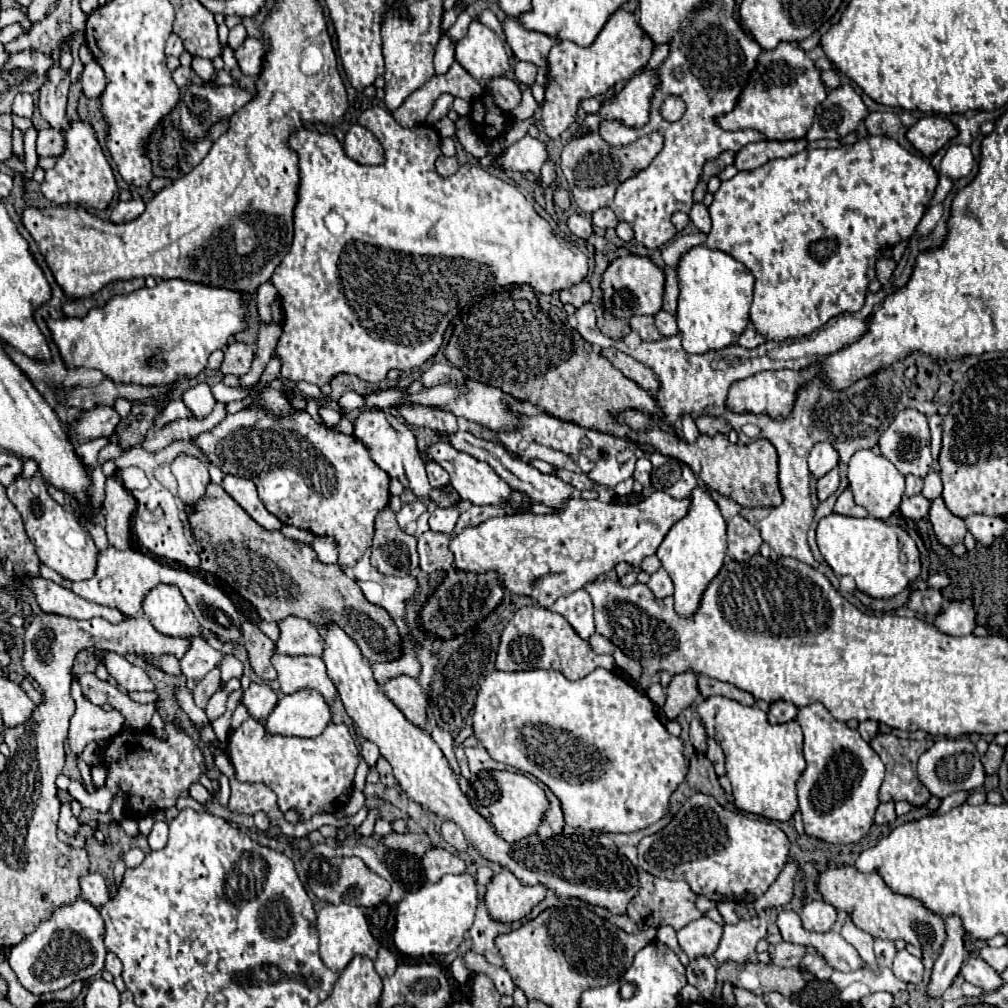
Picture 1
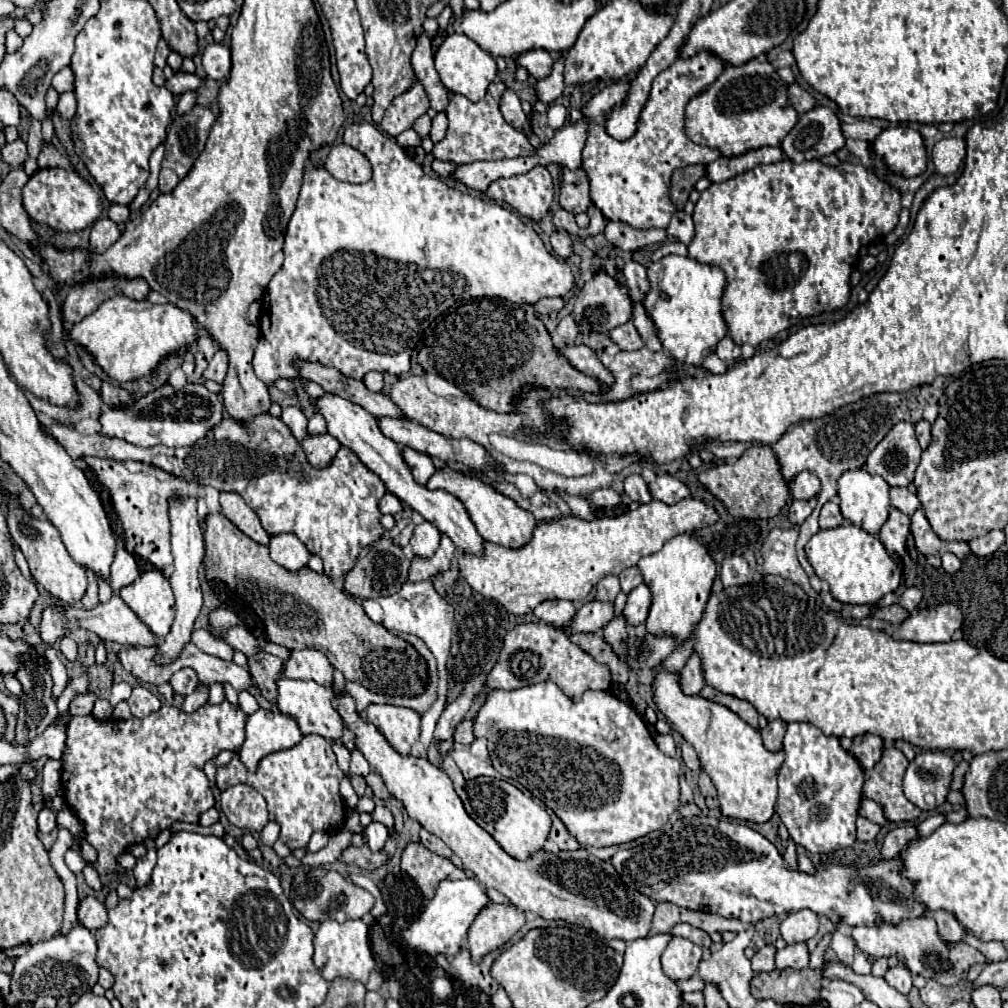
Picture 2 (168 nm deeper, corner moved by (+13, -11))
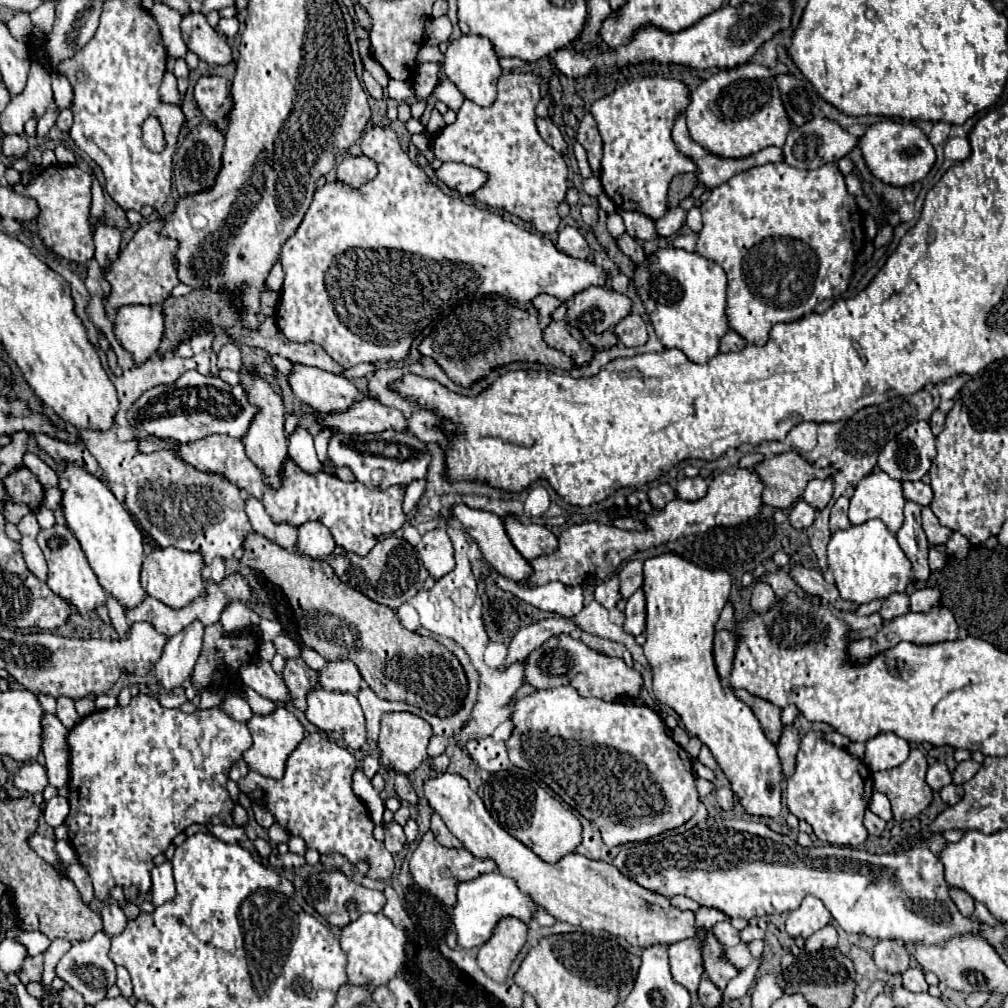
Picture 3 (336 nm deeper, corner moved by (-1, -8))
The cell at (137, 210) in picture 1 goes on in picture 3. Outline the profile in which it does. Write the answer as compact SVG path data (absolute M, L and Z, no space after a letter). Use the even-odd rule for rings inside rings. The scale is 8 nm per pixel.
M101 224L95 234L93 234L93 244L95 244L95 260L99 262L101 270L105 272L111 262L117 260L119 254L119 244L121 244L121 232L117 228Z

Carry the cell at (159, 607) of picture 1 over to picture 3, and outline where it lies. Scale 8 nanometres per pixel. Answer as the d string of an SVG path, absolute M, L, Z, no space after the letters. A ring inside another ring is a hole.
M173 546L153 548L153 552L147 554L143 560L141 584L149 596L161 600L163 604L171 608L185 608L187 604L191 604L191 600L195 600L195 596L199 596L199 592L205 586L203 568L205 562L201 552L185 552Z

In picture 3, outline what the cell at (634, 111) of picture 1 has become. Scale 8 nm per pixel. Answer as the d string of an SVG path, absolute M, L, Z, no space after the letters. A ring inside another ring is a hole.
M443 162L441 168L437 168L435 172L445 186L457 190L459 194L471 194L477 188L481 188L487 180L487 174L483 174L481 170L459 162Z

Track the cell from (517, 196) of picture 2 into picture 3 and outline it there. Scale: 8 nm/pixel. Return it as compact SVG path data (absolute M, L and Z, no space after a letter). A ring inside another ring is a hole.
M507 72L499 78L499 94L497 100L489 108L479 108L477 104L465 100L461 110L457 112L457 120L445 126L431 142L431 150L437 160L453 160L463 162L467 166L475 166L487 174L487 182L469 194L481 204L491 208L501 208L525 222L531 222L537 232L553 234L561 222L557 214L557 206L563 202L567 192L567 164L559 152L555 152L537 132L537 116L535 106L541 100L539 76L535 74L521 74L521 72Z

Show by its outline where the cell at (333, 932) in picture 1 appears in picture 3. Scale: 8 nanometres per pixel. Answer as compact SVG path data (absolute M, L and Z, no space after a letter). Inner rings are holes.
M363 914L343 928L341 948L349 958L347 974L351 984L383 986L403 968L407 960L407 934L397 928L385 914Z

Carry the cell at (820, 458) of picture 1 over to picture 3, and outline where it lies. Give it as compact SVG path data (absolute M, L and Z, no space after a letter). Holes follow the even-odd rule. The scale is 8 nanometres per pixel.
M811 480L803 492L803 500L811 504L815 510L823 510L833 496L833 482L827 480Z

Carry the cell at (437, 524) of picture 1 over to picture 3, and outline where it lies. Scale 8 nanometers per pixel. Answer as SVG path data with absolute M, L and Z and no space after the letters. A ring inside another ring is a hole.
M435 528L427 532L417 546L419 558L423 560L423 566L427 568L429 576L443 578L447 572L455 568L455 558L453 558L453 544L447 536L445 528Z

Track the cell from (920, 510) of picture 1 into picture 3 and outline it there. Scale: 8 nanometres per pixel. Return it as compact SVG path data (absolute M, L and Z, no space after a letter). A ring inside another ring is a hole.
M915 502L905 504L905 522L901 530L897 532L897 540L913 564L913 578L927 580L929 578L929 564L927 564L929 542L921 528L921 506L919 504Z

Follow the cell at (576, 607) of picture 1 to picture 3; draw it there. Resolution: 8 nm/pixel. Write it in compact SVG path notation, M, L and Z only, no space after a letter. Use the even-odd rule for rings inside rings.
M492 572L491 576L501 589L513 592L521 600L537 606L539 610L555 612L559 616L569 618L569 616L575 616L575 612L581 612L581 608L583 608L581 586L567 586L563 582L549 582L545 586L527 588L527 586L515 584L497 572Z

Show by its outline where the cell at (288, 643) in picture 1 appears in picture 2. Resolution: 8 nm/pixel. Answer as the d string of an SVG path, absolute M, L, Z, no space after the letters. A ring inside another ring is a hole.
M293 649L283 663L283 675L291 679L313 679L325 687L333 683L333 667L321 651Z

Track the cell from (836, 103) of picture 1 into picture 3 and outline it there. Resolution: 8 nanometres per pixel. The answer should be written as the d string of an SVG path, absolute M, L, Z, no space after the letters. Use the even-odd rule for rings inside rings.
M815 118L799 128L791 128L787 134L787 142L783 146L783 162L789 166L801 168L801 170L813 170L829 162L839 162L843 156L847 156L857 146L857 138L851 136L847 130L843 130L837 122L829 118Z

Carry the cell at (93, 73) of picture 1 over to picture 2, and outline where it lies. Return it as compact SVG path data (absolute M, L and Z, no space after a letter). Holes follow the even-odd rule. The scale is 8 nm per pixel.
M73 91L69 93L63 93L59 103L57 103L57 113L65 119L73 119L75 117L75 111L77 111L77 97Z

